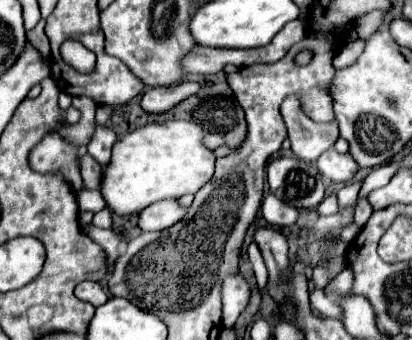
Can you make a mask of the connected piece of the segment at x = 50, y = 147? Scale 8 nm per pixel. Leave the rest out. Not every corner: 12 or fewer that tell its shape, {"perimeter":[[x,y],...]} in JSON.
{"perimeter":[[48,132],[30,152],[34,172],[60,172],[84,190],[78,148]]}

